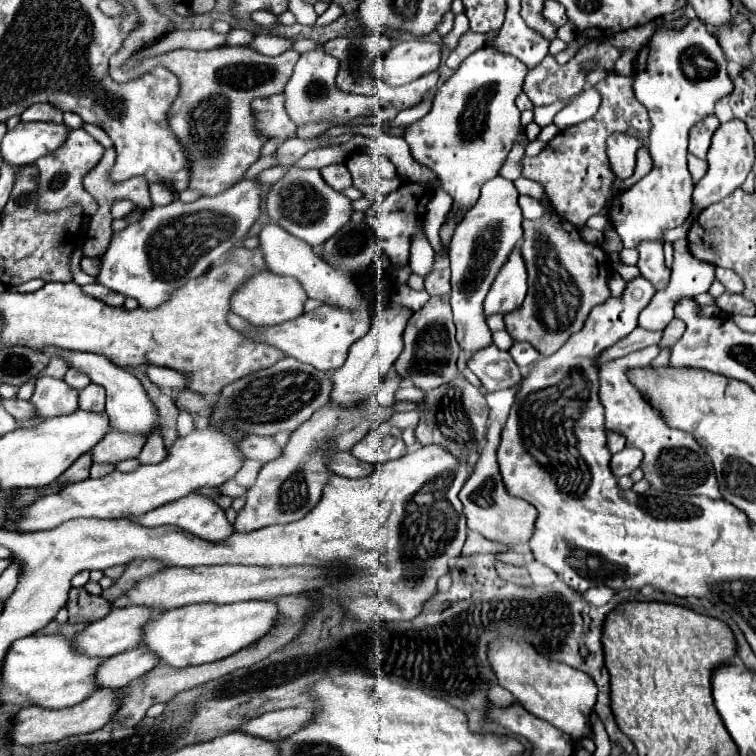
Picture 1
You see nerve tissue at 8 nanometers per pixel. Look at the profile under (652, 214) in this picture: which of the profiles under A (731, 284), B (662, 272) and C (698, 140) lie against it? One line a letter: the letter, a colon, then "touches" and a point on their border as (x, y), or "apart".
A: apart
B: touches (648, 240)
C: touches (692, 128)

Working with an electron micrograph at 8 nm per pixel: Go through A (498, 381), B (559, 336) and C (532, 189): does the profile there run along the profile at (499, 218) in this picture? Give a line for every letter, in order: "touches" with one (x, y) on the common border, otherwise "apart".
A: touches (480, 349)
B: touches (522, 231)
C: touches (516, 188)

